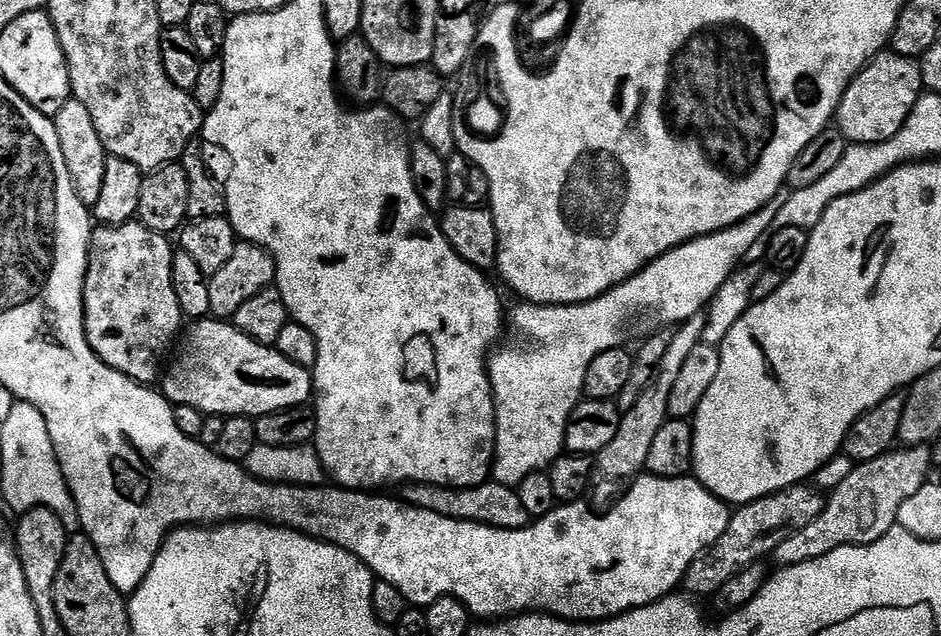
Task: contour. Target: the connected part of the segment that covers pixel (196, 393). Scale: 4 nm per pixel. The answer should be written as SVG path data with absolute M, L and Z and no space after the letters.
M205 318L189 323L171 360L162 376L164 397L173 406L194 406L210 416L255 418L274 410L303 408L314 396L309 369L282 358L275 347L254 342L231 322Z

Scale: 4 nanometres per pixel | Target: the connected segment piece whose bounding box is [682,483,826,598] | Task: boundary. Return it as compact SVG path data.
M803 483L793 484L791 488L783 488L749 504L739 505L729 515L722 538L718 538L718 542L714 542L704 555L688 567L683 591L696 598L715 596L725 582L734 578L734 574L746 570L751 564L761 563L765 559L763 556L771 557L776 548L786 542L786 538L798 534L798 530L806 530L806 526L810 526L810 522L814 522L814 518L818 518L824 509L825 499L825 493L819 488Z

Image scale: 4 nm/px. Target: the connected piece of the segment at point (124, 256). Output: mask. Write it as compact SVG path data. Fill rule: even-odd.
M139 222L105 224L93 227L92 241L88 247L88 269L84 283L86 338L98 354L98 358L106 362L106 366L118 370L134 382L149 386L157 383L162 372L162 365L174 341L182 332L178 294L174 294L174 282L172 281L174 244L173 241L171 244L168 240L171 239L167 235L150 230L145 224Z

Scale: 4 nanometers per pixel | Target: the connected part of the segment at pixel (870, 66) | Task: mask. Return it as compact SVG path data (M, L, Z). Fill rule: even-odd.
M885 50L864 65L864 69L848 84L836 108L835 127L842 133L848 144L881 144L908 121L914 106L920 101L924 79L920 65L913 57L899 56Z

